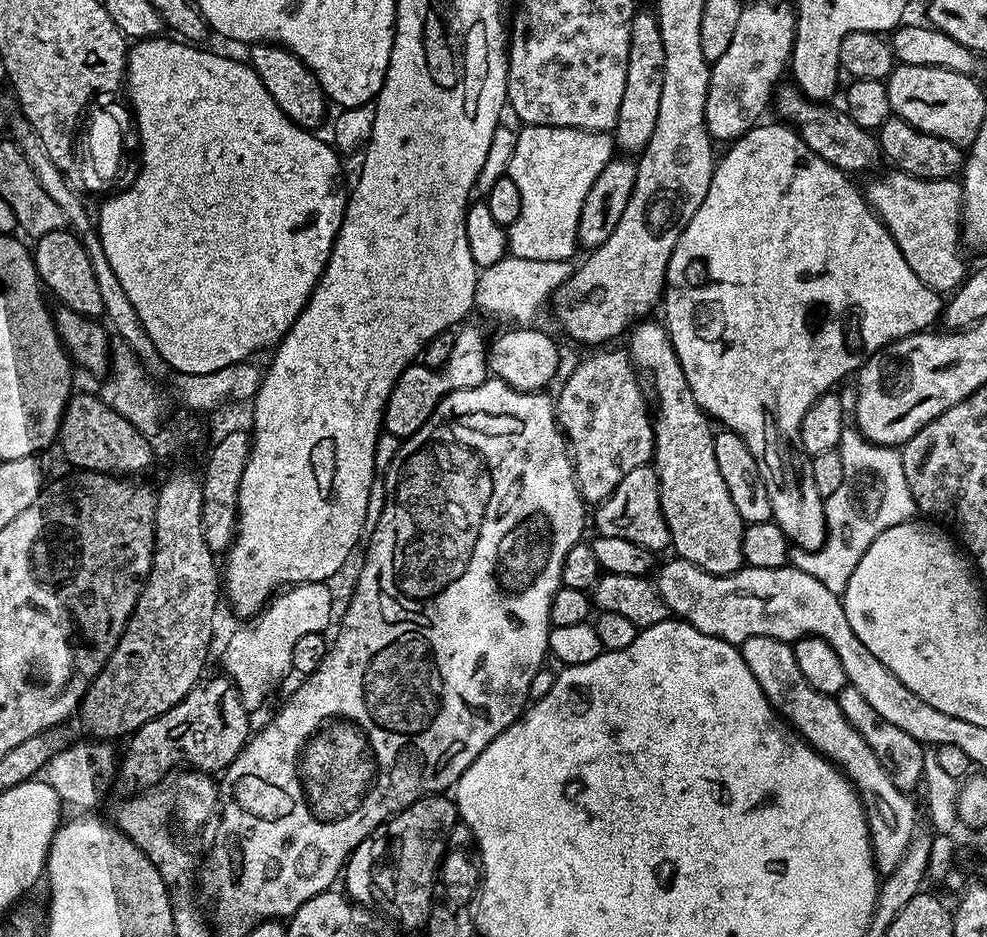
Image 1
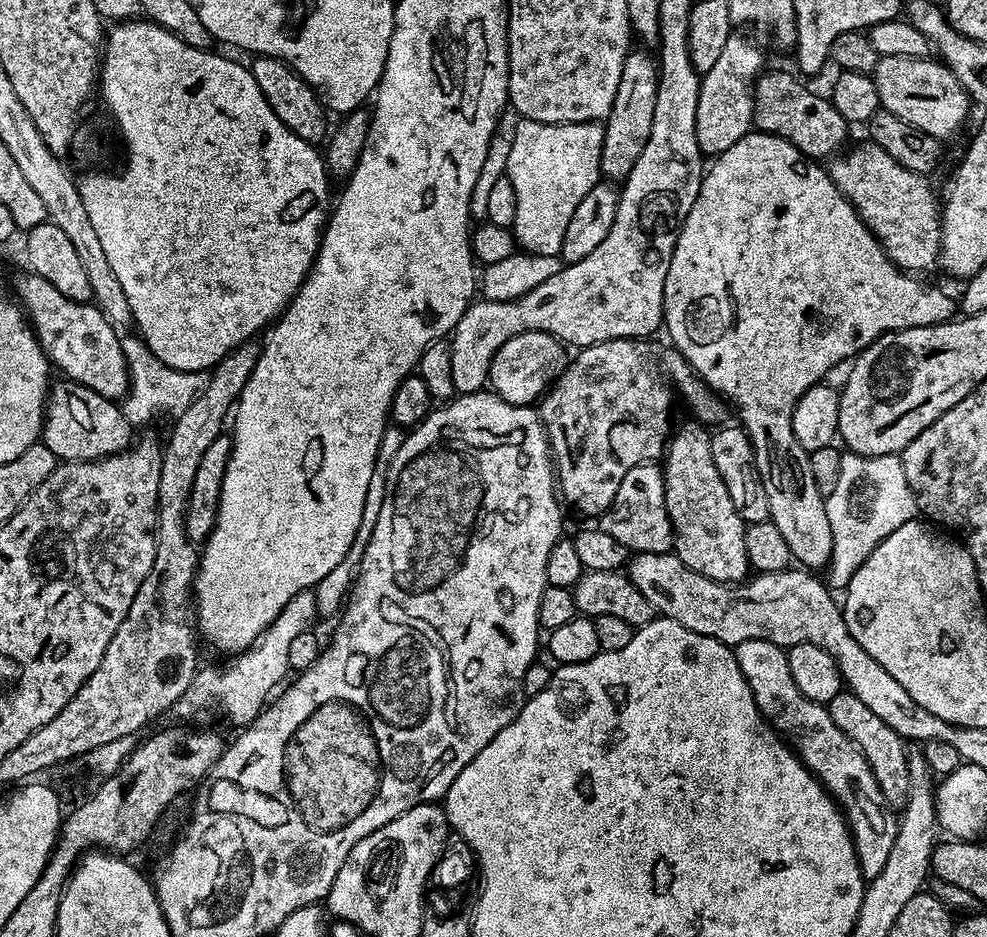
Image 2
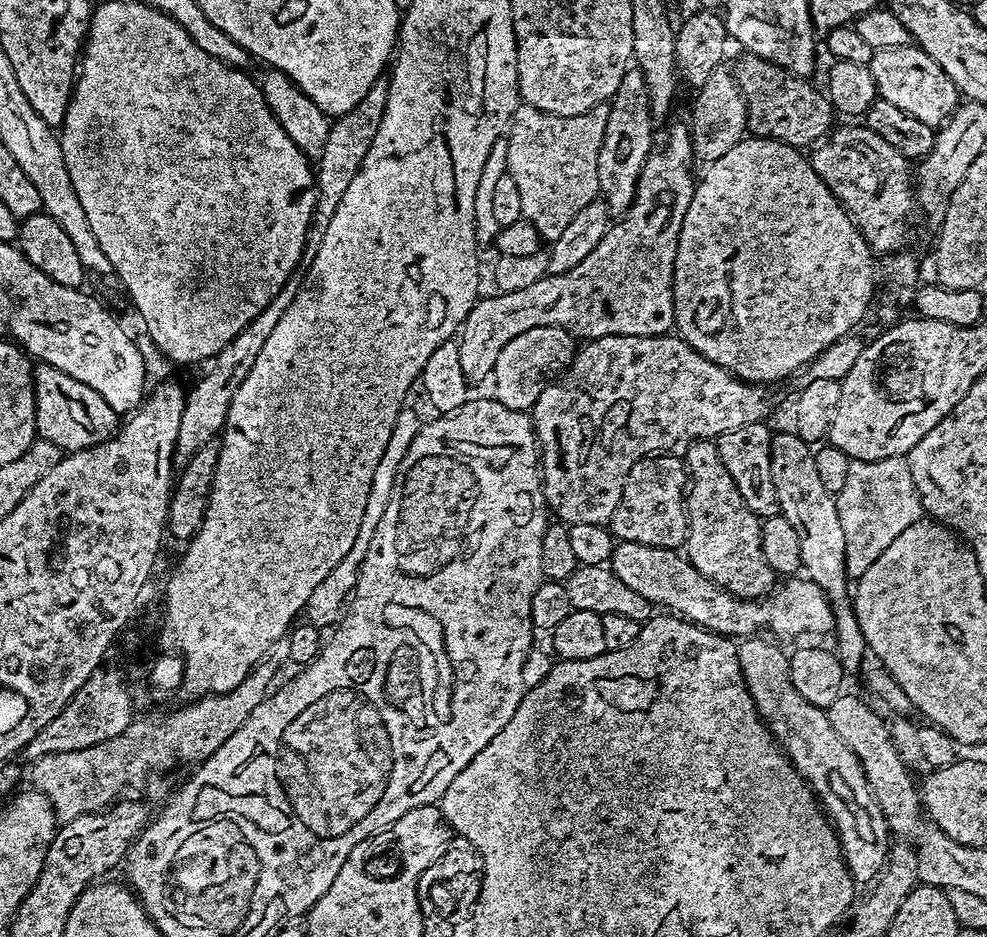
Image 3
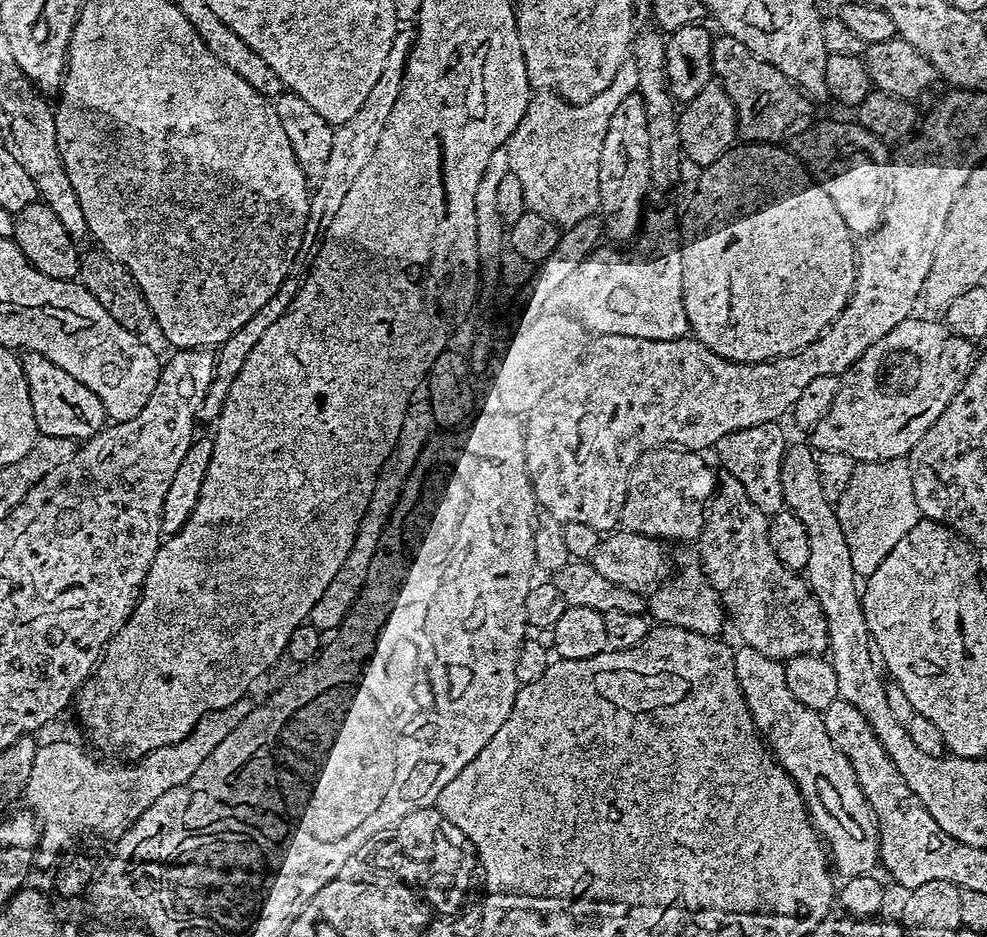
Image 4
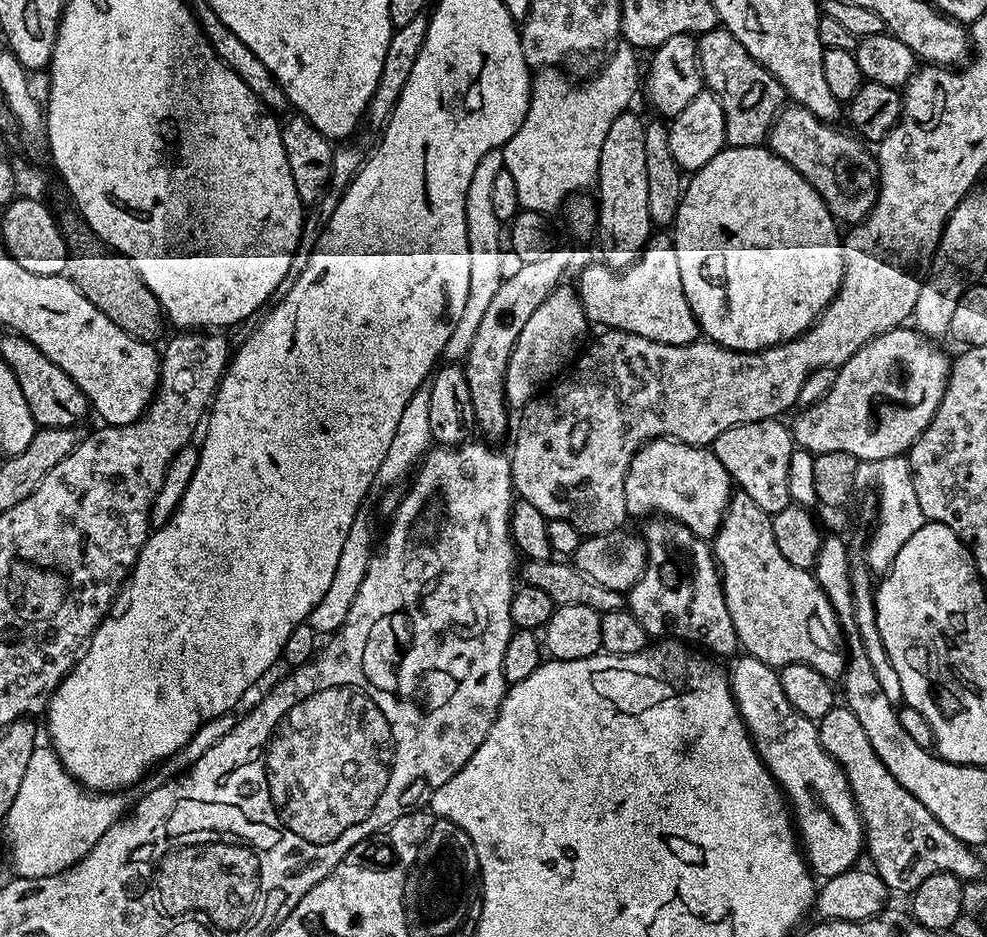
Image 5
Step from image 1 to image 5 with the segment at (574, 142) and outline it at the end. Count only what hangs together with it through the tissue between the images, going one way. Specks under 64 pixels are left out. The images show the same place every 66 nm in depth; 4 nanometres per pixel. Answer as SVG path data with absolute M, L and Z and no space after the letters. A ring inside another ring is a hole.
M620 42L611 52L612 57L605 62L604 69L581 88L571 84L559 67L539 69L531 77L532 97L528 100L526 118L502 149L505 169L510 178L514 178L514 186L518 186L521 209L552 214L569 198L597 183L606 133L618 114L629 111L631 104L628 103L636 92L638 96L642 84L642 64L636 61L637 49Z

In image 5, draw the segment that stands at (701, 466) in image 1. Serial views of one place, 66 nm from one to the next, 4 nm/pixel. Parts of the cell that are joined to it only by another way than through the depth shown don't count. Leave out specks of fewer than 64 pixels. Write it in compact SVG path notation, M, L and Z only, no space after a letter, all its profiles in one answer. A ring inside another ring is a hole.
M733 495L710 547L712 559L720 573L720 586L724 589L724 602L730 614L730 622L734 624L736 637L740 639L740 648L747 655L758 658L763 664L777 670L788 664L805 664L829 678L839 677L843 673L845 657L836 653L841 621L815 575L809 569L794 566L786 562L786 558L782 558L777 543L774 542L772 516L769 513L763 512L749 496Z

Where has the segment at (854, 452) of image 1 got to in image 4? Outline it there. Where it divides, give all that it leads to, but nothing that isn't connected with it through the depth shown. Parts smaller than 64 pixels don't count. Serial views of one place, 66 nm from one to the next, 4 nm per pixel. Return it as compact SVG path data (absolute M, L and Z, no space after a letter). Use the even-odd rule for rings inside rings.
M903 459L861 463L850 478L850 486L846 486L846 494L835 501L834 507L850 546L852 569L860 578L872 576L886 554L890 554L922 518L914 498L912 475Z

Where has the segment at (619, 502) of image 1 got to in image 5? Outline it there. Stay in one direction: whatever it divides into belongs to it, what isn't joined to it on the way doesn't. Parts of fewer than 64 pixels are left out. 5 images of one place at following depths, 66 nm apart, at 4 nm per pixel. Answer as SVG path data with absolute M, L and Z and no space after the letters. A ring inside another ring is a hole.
M661 438L649 440L637 450L628 467L624 493L629 517L667 516L669 520L685 524L696 536L712 538L724 519L728 501L734 495L734 485L722 462L718 462L707 447Z

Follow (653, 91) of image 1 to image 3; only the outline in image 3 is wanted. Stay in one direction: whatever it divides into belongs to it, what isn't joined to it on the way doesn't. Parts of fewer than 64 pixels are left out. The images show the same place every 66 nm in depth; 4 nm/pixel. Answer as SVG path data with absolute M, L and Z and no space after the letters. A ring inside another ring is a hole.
M629 67L622 78L618 90L608 104L606 134L602 134L602 146L598 150L598 186L600 196L613 217L623 216L624 211L634 202L638 190L638 178L646 158L652 152L654 123L651 116L650 94L647 93L646 78L642 78L639 68Z

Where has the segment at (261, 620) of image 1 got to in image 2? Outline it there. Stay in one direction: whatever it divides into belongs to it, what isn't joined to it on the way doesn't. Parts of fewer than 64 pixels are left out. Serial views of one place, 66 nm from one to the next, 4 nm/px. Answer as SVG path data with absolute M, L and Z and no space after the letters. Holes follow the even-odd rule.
M315 591L300 592L284 607L282 614L259 640L247 652L241 652L233 659L236 661L225 672L201 667L192 679L191 686L182 694L182 698L174 702L170 709L171 715L180 719L177 721L192 722L195 721L192 720L195 716L204 716L217 708L222 715L229 716L234 723L240 724L239 726L251 724L253 720L258 719L269 703L273 695L272 688L279 689L285 683L284 675L289 675L290 642L294 642L298 634L309 631L315 620L318 620Z

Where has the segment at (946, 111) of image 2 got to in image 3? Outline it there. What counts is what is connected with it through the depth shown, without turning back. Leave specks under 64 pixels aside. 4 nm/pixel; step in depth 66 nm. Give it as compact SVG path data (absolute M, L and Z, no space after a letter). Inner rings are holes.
M915 43L875 49L867 65L870 74L874 74L879 99L894 102L894 106L918 118L918 122L926 122L926 126L936 130L956 111L958 91L954 82L944 73L942 66L938 66L938 62Z

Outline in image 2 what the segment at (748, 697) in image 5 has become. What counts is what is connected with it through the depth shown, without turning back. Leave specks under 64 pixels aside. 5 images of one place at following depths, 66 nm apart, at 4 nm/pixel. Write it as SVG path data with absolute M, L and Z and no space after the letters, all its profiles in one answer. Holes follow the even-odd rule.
M747 640L735 645L734 651L760 713L791 745L801 762L817 776L833 800L840 805L840 811L852 832L865 881L877 878L894 846L897 825L888 813L890 805L878 786L870 762L866 762L859 746L842 730L838 730L827 707L806 698L806 694L798 690L794 684L794 674L790 674L790 662L785 649L779 648L774 642Z

